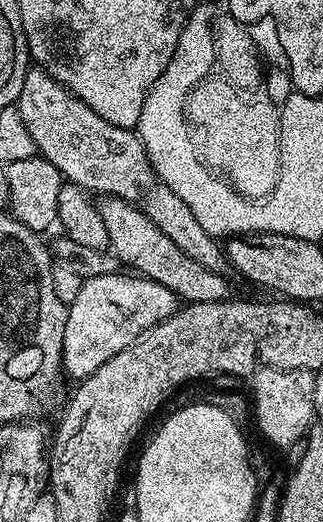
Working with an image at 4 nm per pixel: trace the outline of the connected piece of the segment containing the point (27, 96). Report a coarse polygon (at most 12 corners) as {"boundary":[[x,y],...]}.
{"boundary":[[39,69],[18,106],[67,182],[134,205],[222,276],[225,248],[135,130]]}

